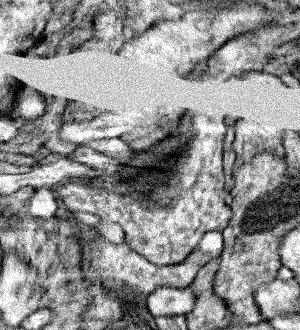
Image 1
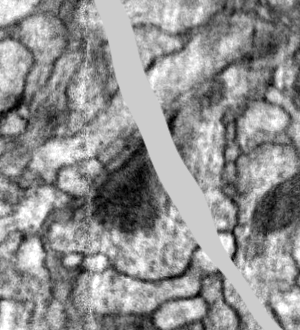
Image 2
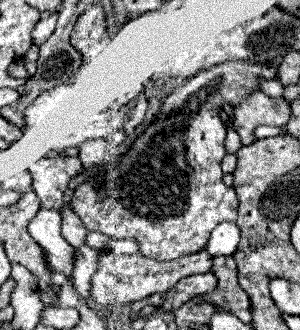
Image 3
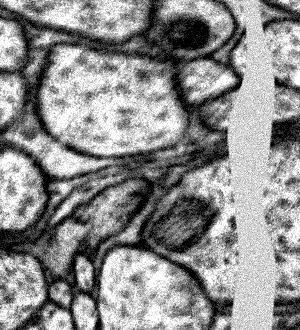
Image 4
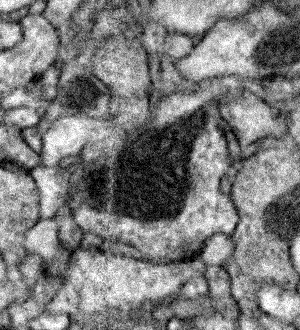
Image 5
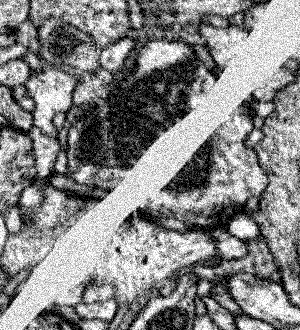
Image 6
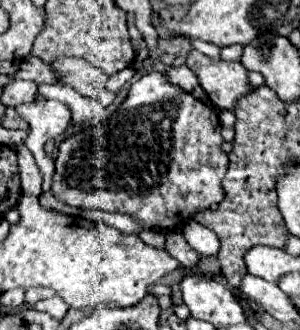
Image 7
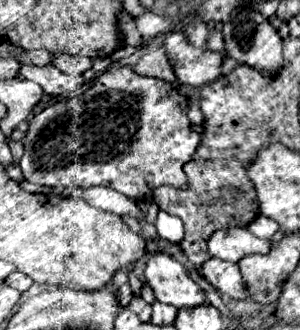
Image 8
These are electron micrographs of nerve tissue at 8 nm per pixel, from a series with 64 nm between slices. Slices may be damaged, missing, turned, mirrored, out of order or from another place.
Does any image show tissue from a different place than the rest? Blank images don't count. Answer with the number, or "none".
4

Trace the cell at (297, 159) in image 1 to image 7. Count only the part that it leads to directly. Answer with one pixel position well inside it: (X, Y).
(272, 56)

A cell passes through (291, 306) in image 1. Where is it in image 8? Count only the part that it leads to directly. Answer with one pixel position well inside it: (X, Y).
(233, 245)

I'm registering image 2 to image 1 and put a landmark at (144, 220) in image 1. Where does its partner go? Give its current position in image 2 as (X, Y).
(125, 241)

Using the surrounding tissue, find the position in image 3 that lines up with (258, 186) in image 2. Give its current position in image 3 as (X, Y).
(260, 177)

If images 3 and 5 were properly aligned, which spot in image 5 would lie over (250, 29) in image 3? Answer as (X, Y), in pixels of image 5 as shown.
(257, 42)

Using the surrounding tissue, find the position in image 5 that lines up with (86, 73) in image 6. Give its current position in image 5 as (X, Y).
(101, 124)

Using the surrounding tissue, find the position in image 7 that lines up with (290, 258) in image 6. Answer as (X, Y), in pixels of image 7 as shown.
(240, 265)

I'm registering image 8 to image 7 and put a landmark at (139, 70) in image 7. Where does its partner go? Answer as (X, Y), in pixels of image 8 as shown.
(116, 57)

